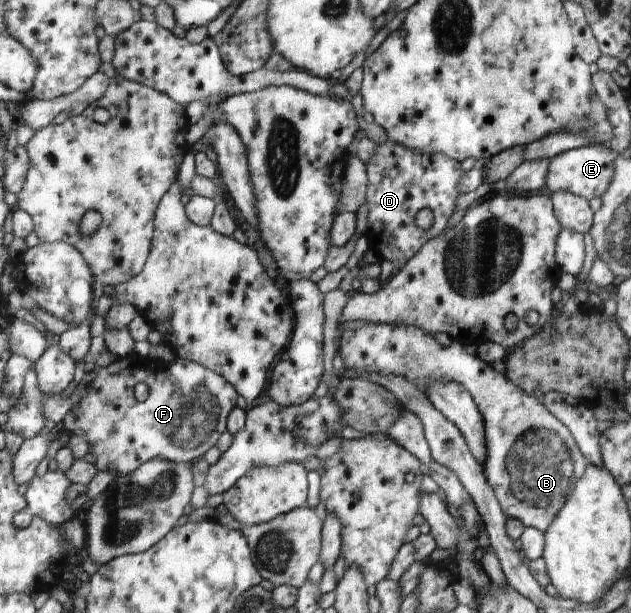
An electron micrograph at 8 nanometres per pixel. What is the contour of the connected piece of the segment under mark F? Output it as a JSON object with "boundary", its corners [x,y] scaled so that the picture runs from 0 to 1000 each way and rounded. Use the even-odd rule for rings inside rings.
{"boundary":[[[211,574],[204,584],[185,584],[176,595],[147,604],[154,612],[143,625],[144,635],[138,648],[128,651],[125,661],[109,670],[109,677],[103,677],[94,697],[103,697],[117,711],[133,711],[141,723],[141,741],[151,746],[149,759],[154,767],[176,765],[184,777],[208,773],[239,749],[301,755],[322,747],[357,703],[357,684],[363,670],[369,670],[376,654],[377,638],[357,615],[320,594],[282,582],[279,589],[258,591],[258,586],[250,584],[225,584]],[[222,623],[236,631],[236,648],[223,656],[212,644],[212,633]]]}

